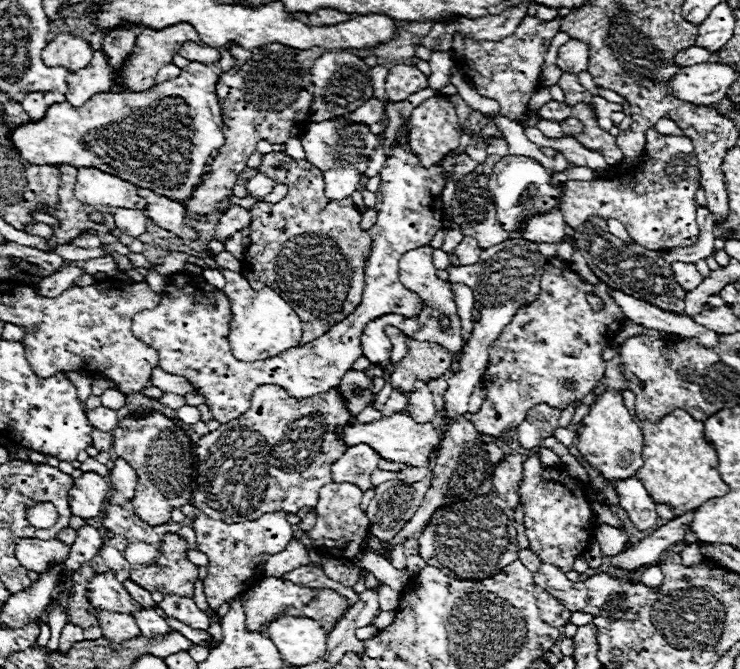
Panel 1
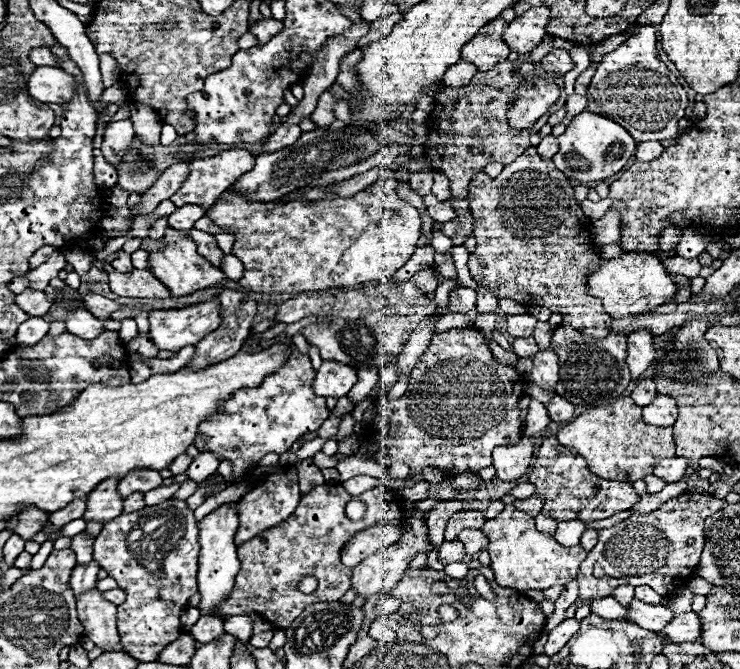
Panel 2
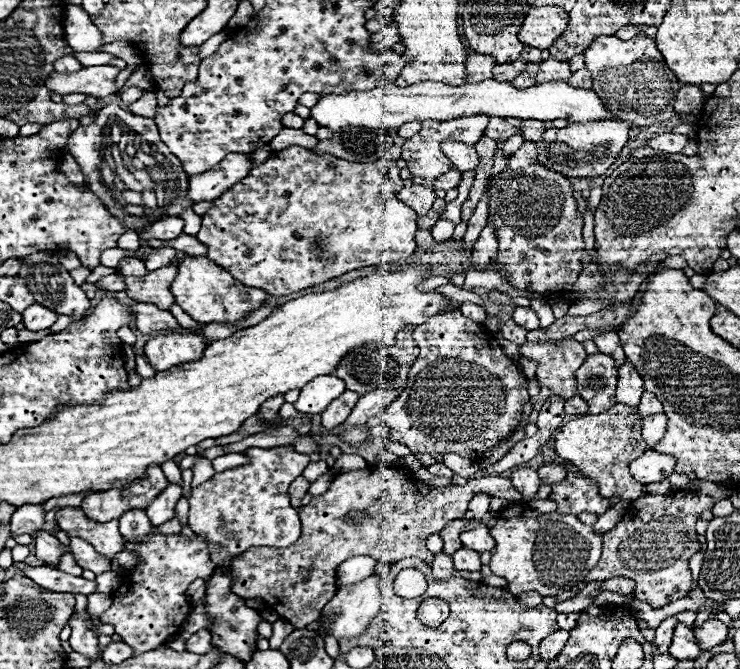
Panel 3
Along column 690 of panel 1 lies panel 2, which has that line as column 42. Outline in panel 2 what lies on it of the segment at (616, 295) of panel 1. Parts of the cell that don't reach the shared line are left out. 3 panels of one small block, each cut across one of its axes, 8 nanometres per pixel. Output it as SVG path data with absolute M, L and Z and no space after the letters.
M28 318L18 326L16 332L16 346L30 348L38 344L48 334L48 322L44 318Z

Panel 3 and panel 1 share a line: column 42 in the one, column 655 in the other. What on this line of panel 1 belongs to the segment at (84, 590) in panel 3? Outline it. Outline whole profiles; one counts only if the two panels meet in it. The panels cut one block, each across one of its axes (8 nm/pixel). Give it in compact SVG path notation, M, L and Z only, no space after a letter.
M650 566L650 568L646 568L646 570L642 572L642 576L640 576L640 582L642 582L644 586L652 586L652 588L660 586L662 580L664 580L664 576L662 576L662 572L660 572L658 566Z

